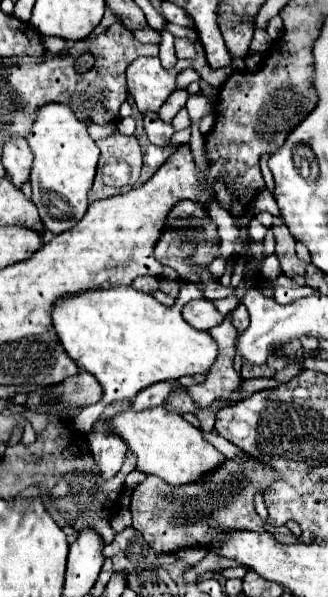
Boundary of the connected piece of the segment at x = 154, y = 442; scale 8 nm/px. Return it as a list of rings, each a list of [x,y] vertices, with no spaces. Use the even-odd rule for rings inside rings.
[[[130,407],[114,417],[112,431],[120,435],[128,443],[128,449],[138,457],[138,471],[162,477],[168,485],[196,483],[226,461],[226,457],[202,437],[198,427],[190,425],[176,413],[168,413],[164,407],[148,411],[134,411]]]

